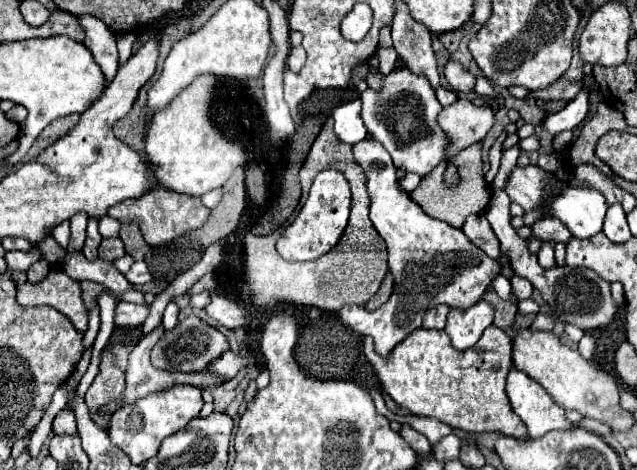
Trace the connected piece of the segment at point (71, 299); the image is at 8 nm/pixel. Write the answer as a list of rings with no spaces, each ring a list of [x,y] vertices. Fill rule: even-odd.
[[[54,264],[40,284],[20,284],[18,302],[24,306],[52,306],[62,312],[78,332],[86,332],[88,328],[82,288],[64,272],[62,264]]]

